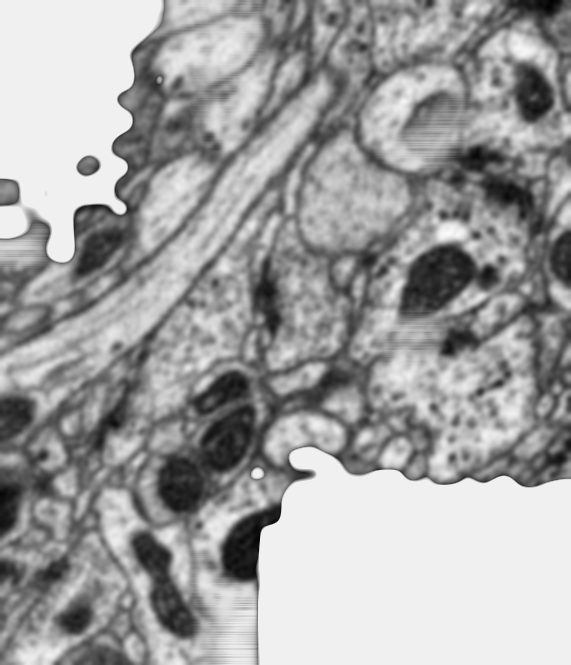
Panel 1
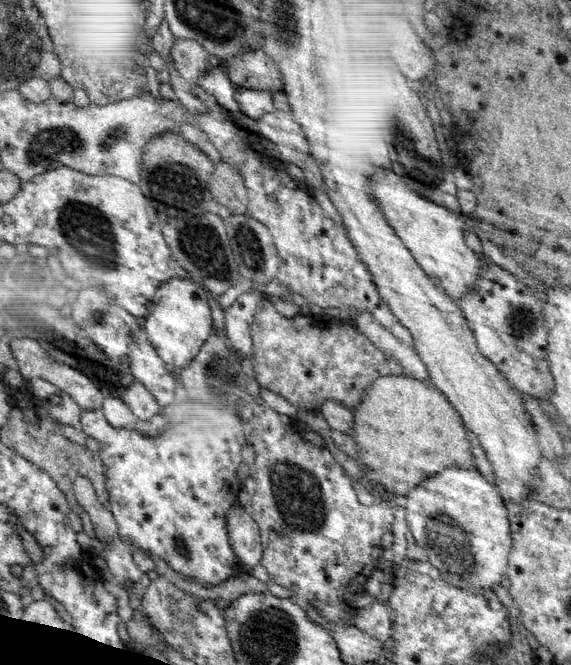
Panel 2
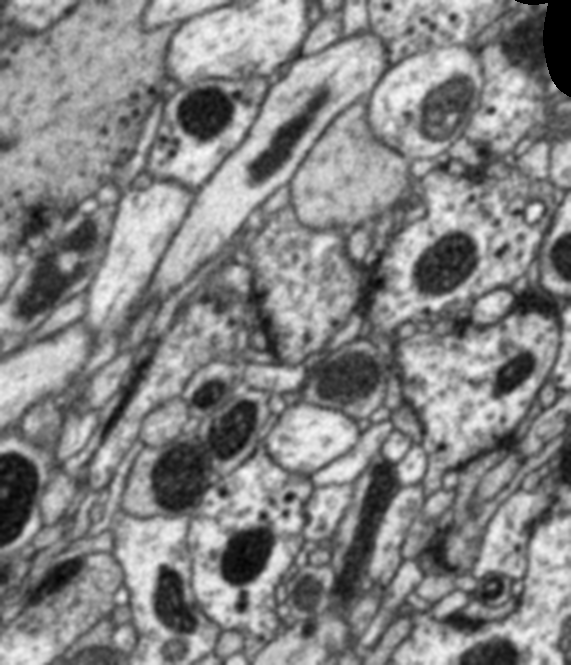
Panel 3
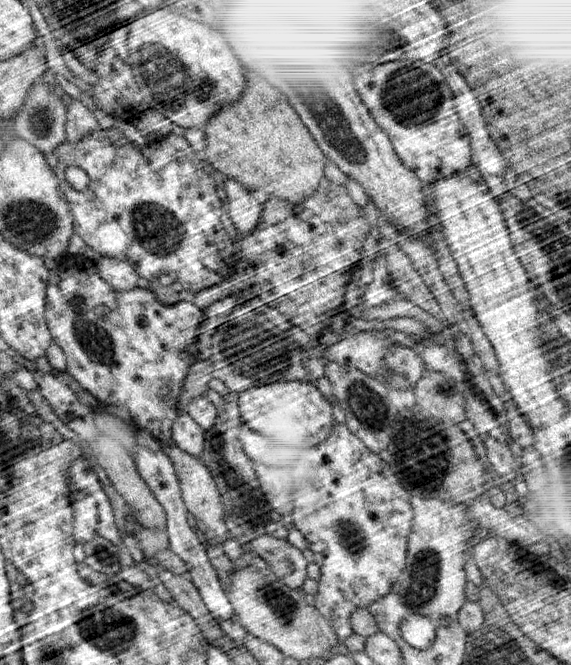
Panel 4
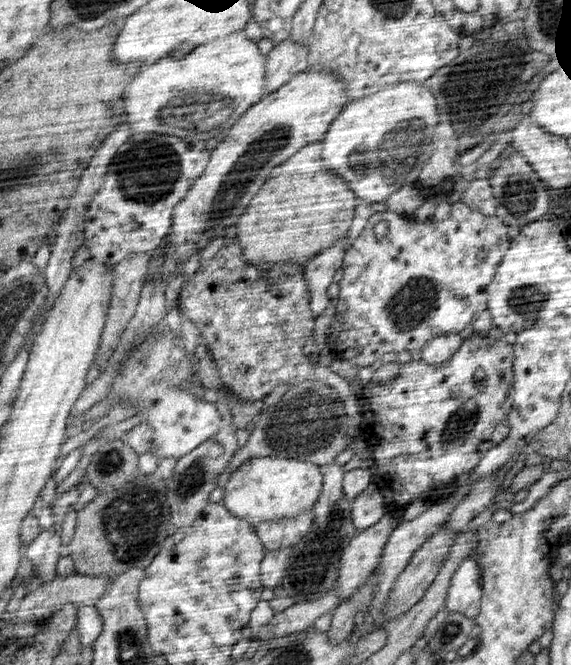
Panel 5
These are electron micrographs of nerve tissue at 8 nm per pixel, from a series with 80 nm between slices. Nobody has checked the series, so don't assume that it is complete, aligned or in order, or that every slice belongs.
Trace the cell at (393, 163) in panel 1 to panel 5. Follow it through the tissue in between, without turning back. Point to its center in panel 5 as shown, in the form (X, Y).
(380, 143)

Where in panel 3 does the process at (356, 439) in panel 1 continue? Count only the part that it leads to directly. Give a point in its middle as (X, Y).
(347, 470)

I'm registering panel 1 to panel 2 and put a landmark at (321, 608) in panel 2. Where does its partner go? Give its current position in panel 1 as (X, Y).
(538, 217)

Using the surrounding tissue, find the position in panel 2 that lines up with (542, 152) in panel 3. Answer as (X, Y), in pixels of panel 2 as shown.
(381, 631)

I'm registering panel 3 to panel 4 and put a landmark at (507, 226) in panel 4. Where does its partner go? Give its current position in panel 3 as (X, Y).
(102, 240)

